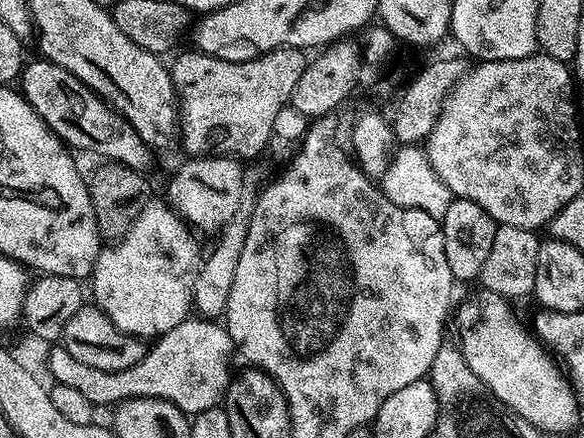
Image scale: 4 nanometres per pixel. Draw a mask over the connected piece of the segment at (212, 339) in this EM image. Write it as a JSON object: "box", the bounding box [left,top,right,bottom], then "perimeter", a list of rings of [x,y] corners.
{"box":[47,316,233,416],"perimeter":[[[188,316],[184,322],[177,324],[177,328],[154,339],[137,364],[117,372],[105,372],[101,368],[89,368],[89,364],[77,364],[69,352],[61,348],[52,350],[55,351],[47,358],[50,381],[66,384],[76,392],[82,392],[96,408],[114,408],[130,398],[160,398],[184,414],[194,416],[220,405],[233,377],[233,347],[226,325],[201,316]]]}

